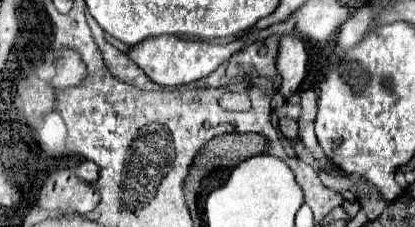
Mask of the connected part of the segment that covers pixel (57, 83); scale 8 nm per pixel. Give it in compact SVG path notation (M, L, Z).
M64 52L56 60L56 76L50 80L54 88L68 88L72 84L80 82L80 76L84 76L84 64L80 64L78 56L72 56L72 52Z

